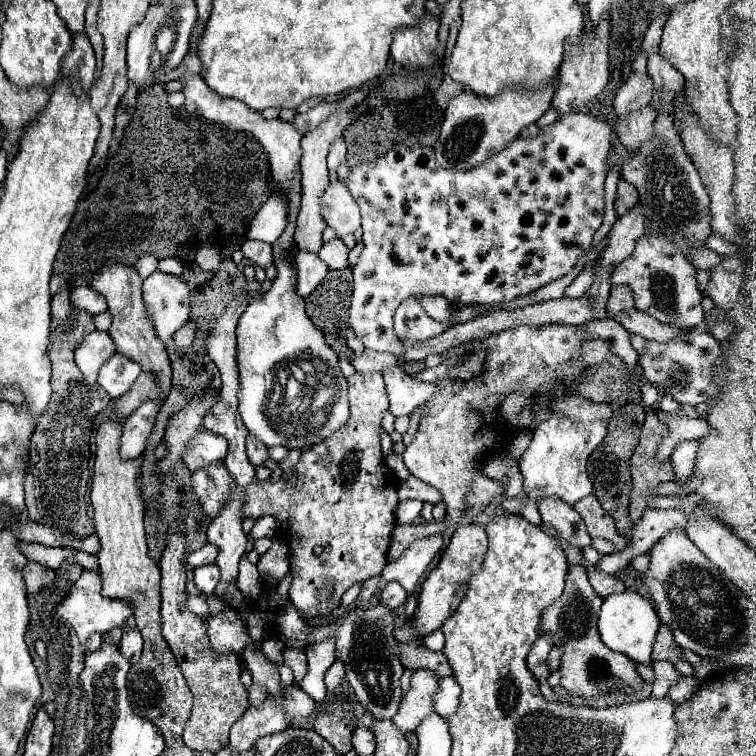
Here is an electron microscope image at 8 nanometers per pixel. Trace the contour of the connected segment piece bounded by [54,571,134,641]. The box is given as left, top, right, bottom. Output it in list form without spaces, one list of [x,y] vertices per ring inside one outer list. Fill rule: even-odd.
[[[82,571],[80,579],[70,587],[68,595],[54,609],[54,619],[60,625],[70,627],[78,635],[80,641],[86,641],[92,633],[108,633],[114,627],[122,627],[122,623],[134,613],[130,603],[102,597],[100,587],[102,587],[102,581],[96,571]]]

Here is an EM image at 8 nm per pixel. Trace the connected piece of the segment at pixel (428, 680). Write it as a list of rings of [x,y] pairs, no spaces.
[[[430,669],[414,671],[408,695],[402,699],[398,713],[394,715],[394,723],[402,733],[414,731],[422,719],[426,719],[434,711],[434,695],[440,691],[438,675]]]

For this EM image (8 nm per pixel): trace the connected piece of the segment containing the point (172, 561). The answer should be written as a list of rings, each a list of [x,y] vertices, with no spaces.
[[[174,523],[168,533],[168,549],[162,555],[160,571],[162,571],[162,635],[170,645],[170,651],[182,669],[182,675],[194,695],[192,711],[184,727],[184,743],[194,751],[220,751],[228,745],[228,731],[232,723],[240,719],[240,715],[250,705],[248,689],[240,683],[240,659],[236,655],[214,653],[206,639],[204,621],[188,609],[188,593],[186,593],[186,571],[182,567],[182,555],[186,549],[186,539]]]

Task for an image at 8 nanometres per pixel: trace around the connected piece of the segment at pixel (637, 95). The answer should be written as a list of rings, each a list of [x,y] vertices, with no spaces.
[[[632,73],[616,93],[614,111],[618,117],[626,117],[628,113],[640,111],[640,107],[646,107],[650,103],[650,97],[652,97],[650,75]]]

